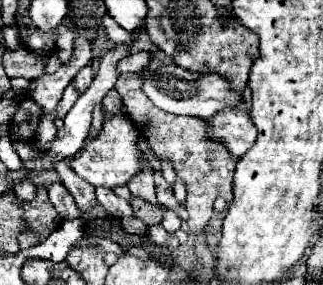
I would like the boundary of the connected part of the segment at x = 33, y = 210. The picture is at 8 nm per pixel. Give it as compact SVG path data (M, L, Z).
M38 185L36 187L36 197L30 203L22 203L24 205L24 223L30 227L24 233L18 235L18 245L20 249L28 249L34 247L38 243L42 243L44 239L48 239L48 235L56 229L60 229L60 225L64 223L64 219L56 213L56 209L52 207L46 187Z

